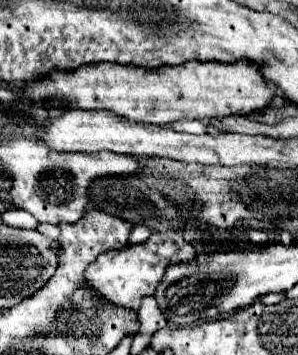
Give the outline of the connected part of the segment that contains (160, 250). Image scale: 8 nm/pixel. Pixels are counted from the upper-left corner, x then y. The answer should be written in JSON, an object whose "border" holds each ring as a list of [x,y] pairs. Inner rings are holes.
{"border":[[[154,231],[144,243],[128,245],[124,249],[114,249],[98,255],[98,259],[86,269],[86,281],[98,295],[110,299],[110,303],[138,309],[142,297],[154,295],[154,289],[158,287],[158,281],[162,279],[170,263],[190,261],[194,255],[196,255],[194,245],[186,243],[180,233]]]}

